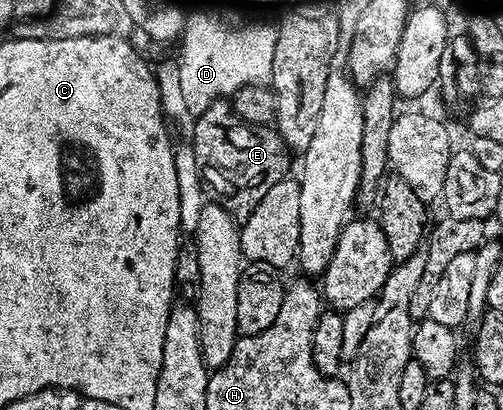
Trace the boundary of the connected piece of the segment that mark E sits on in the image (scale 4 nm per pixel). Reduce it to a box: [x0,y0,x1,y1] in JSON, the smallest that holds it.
[190,99,290,222]

